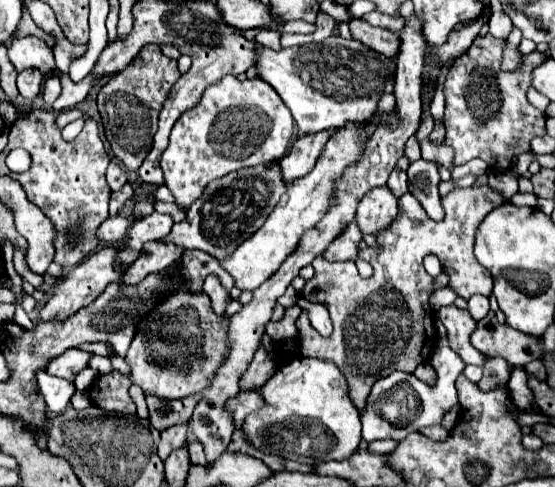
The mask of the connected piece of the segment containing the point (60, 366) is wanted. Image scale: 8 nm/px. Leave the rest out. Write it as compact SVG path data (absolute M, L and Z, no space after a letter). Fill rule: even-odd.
M68 349L68 353L64 353L64 357L58 357L58 361L50 361L48 363L48 373L54 377L62 377L68 381L74 381L76 375L88 367L90 361L90 353L80 351L80 349Z

